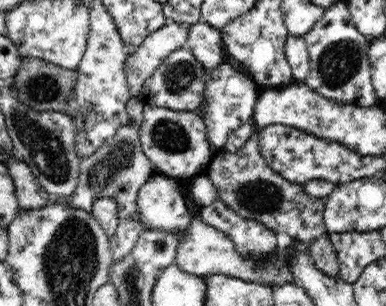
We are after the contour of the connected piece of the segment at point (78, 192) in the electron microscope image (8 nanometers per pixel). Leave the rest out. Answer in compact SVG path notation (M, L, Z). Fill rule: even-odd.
M127 121L123 123L116 134L105 140L92 156L81 158L78 183L73 194L68 197L51 196L53 203L63 204L73 209L83 209L89 213L92 212L92 205L97 198L106 196L115 200L119 207L121 222L118 224L117 232L110 239L111 253L113 253L112 265L131 252L145 230L138 212L138 192L156 171L143 153L139 132L139 123Z

